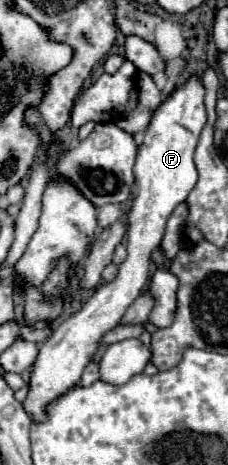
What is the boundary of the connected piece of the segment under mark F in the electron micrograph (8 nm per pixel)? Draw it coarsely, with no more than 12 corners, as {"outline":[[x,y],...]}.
{"outline":[[204,83],[156,111],[138,149],[128,257],[38,347],[32,421],[80,383],[146,289],[150,253],[198,181]]}

